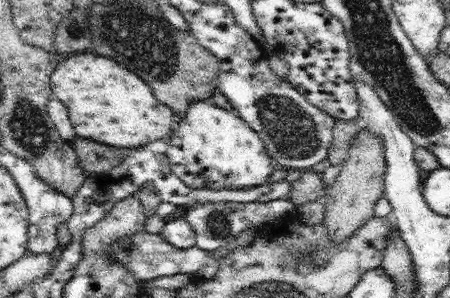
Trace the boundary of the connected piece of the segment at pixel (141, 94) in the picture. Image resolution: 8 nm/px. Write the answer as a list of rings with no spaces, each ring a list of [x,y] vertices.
[[[81,53],[73,57],[61,57],[57,69],[50,77],[52,93],[55,93],[69,109],[69,119],[79,137],[95,139],[115,149],[141,148],[153,139],[168,140],[178,117],[167,105],[159,103],[149,85],[141,81],[133,71],[125,69],[117,61],[93,53]]]

